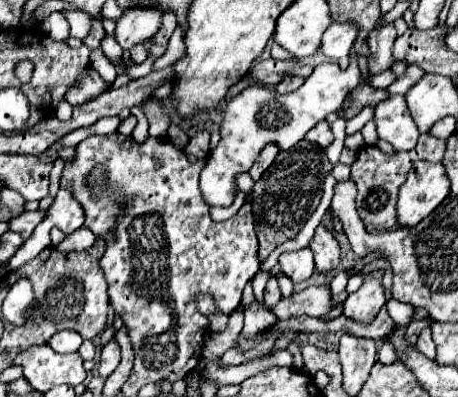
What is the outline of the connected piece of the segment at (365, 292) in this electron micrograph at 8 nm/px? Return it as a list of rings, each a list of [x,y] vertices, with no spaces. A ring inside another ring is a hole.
[[[367,278],[363,282],[363,286],[355,292],[349,294],[345,304],[343,304],[343,314],[349,320],[357,320],[361,324],[369,324],[375,320],[377,312],[381,310],[381,306],[387,302],[383,286],[377,278]]]

